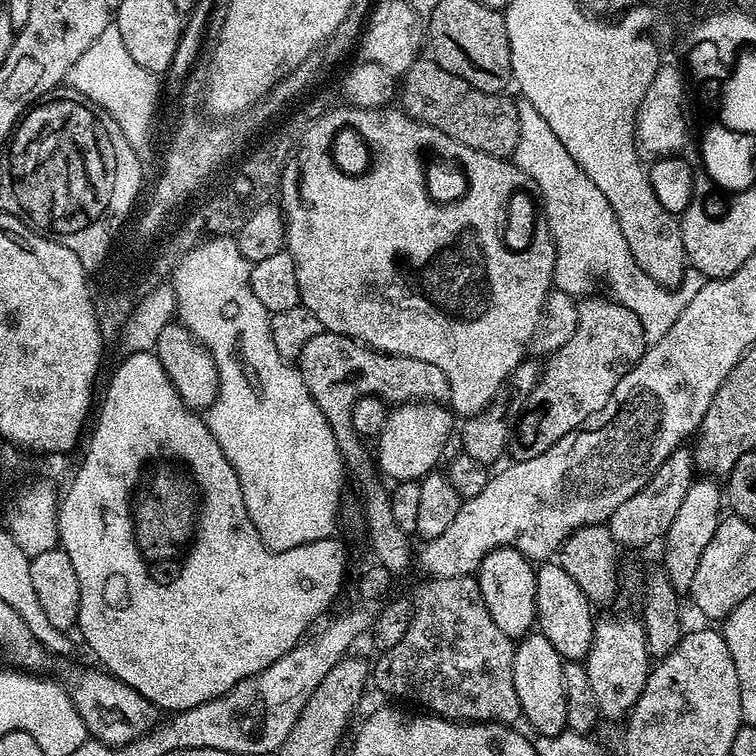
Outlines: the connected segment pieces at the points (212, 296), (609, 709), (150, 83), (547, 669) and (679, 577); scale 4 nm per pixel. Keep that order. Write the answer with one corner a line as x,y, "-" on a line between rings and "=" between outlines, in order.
213,235
204,241
206,241
205,244
202,244
202,242
197,243
194,248
184,254
180,264
177,265
170,277
170,283
176,292
176,310
179,323
187,328
208,349
218,370
220,387
216,393
216,401
206,410
208,428
216,435
216,441
222,446
226,458
231,460
240,479
242,498
246,502
246,510
250,514
262,542
269,550
272,552
285,552
315,540
327,540
335,533
332,531
336,528
336,515
340,512
340,495
344,492
344,476
346,480
344,459
338,450
334,430
330,430
330,422
326,422
324,411
318,406
318,402
314,402
310,390
306,390
299,367
293,366
289,361
284,360
282,354
278,354
278,350
274,346
272,317
266,310
266,306
262,306
262,302
258,302
258,298
254,298
254,290
250,290
252,263
246,258
242,258
242,250
238,250
235,239
231,235
=
635,615
632,616
599,617
594,626
592,645
582,661
590,678
590,686
594,686
598,710
605,721
616,719
619,721
627,717
648,681
650,657
644,625
=
109,26
98,34
94,46
74,62
66,77
66,84
72,92
83,92
86,98
90,98
122,130
126,142
137,154
144,154
148,148
148,139
152,136
152,115
156,112
156,99
160,96
160,84
157,73
146,70
130,58
126,51
126,45
122,43
122,34
114,26
=
533,630
515,645
513,654
514,690
517,691
523,719
541,736
554,736
567,729
566,686
562,682
565,661
561,660
558,650
550,646
550,641
=
712,478
693,479
690,490
686,490
686,498
678,510
678,515
674,517
674,522
670,522
670,530
662,541
662,566
670,578
670,586
674,586
674,590
681,594
691,593
698,562
702,562
702,553
710,543
710,538
714,538
714,530
718,530
722,519
722,488
716,484
719,483

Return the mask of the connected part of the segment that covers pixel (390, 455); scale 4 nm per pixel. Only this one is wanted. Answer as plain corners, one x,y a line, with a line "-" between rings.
409,402
393,407
386,418
386,426
382,426
380,431
380,445
374,448
381,473
389,481
423,480
439,465
436,463
440,459
445,459
444,451
447,450
448,439
452,436
452,420
454,421
453,413
436,402

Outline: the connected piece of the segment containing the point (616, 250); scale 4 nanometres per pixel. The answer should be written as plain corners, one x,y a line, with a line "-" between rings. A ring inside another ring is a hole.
523,98
516,100
518,110
518,146
512,151
511,159
528,175
529,181
540,191
542,202
542,220
546,223
546,231
552,236
556,245
556,261
552,283
558,291
575,298
584,298
593,291
592,279
597,276
608,287
607,295
617,300
626,310
633,312
642,322
645,341
651,342
662,338
674,322
678,322
678,314
686,310
690,298
702,290
706,277
697,268
688,266
684,270
684,281
679,288
663,288
638,262
634,262
634,254
630,254
630,246
626,246
626,238
622,234
622,226
618,226
618,218
614,210
610,210
610,202
606,202
606,194
586,178
582,166
570,158
566,146
558,142
554,130
546,123
546,118
530,106

